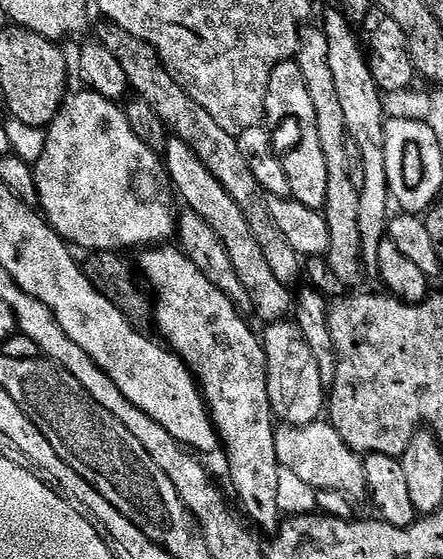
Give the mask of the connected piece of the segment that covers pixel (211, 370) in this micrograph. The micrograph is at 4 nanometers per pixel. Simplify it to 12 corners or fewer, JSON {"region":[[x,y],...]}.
{"region":[[179,249],[139,252],[244,511],[277,526],[258,339]]}

